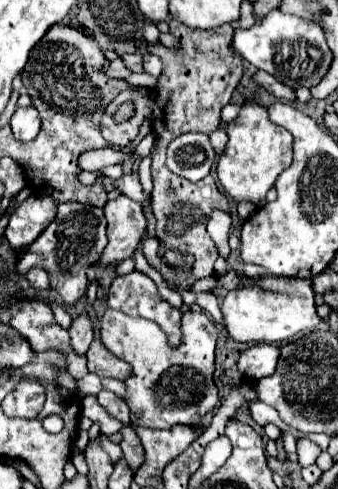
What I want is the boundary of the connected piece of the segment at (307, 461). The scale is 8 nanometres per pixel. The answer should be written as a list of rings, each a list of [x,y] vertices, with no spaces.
[[[302,438],[298,440],[298,460],[300,460],[300,466],[310,466],[316,462],[316,458],[320,456],[322,448],[318,444],[314,444],[312,440],[308,438]]]

